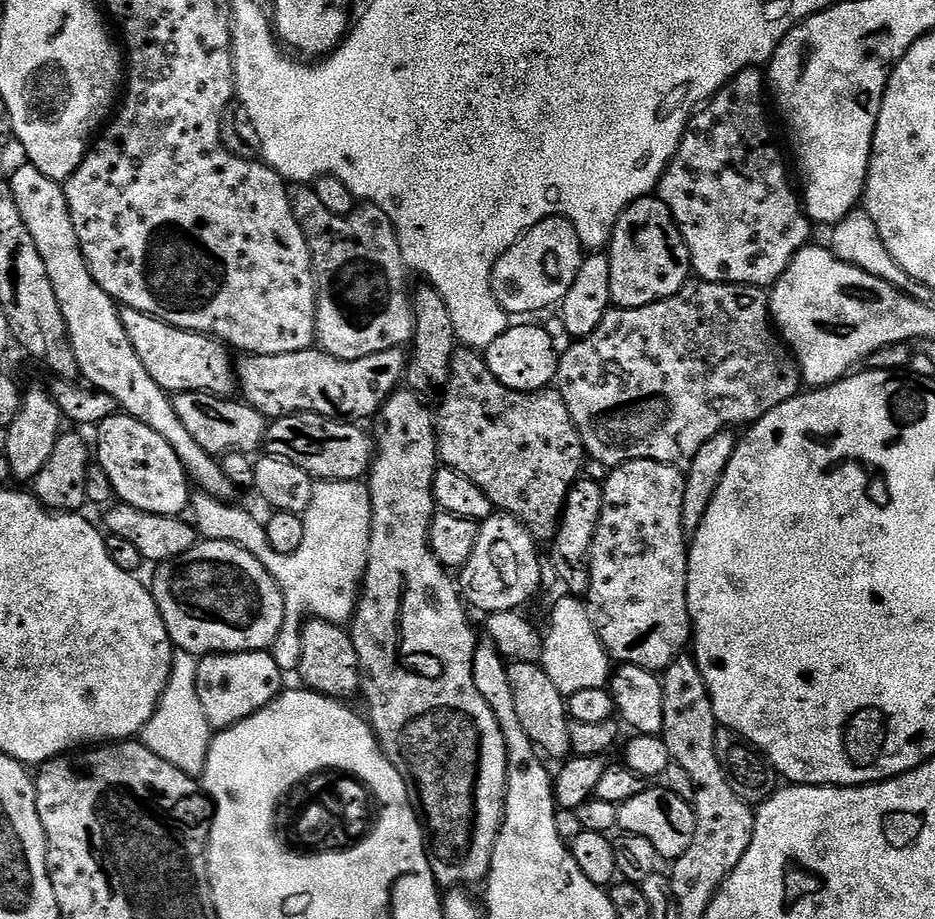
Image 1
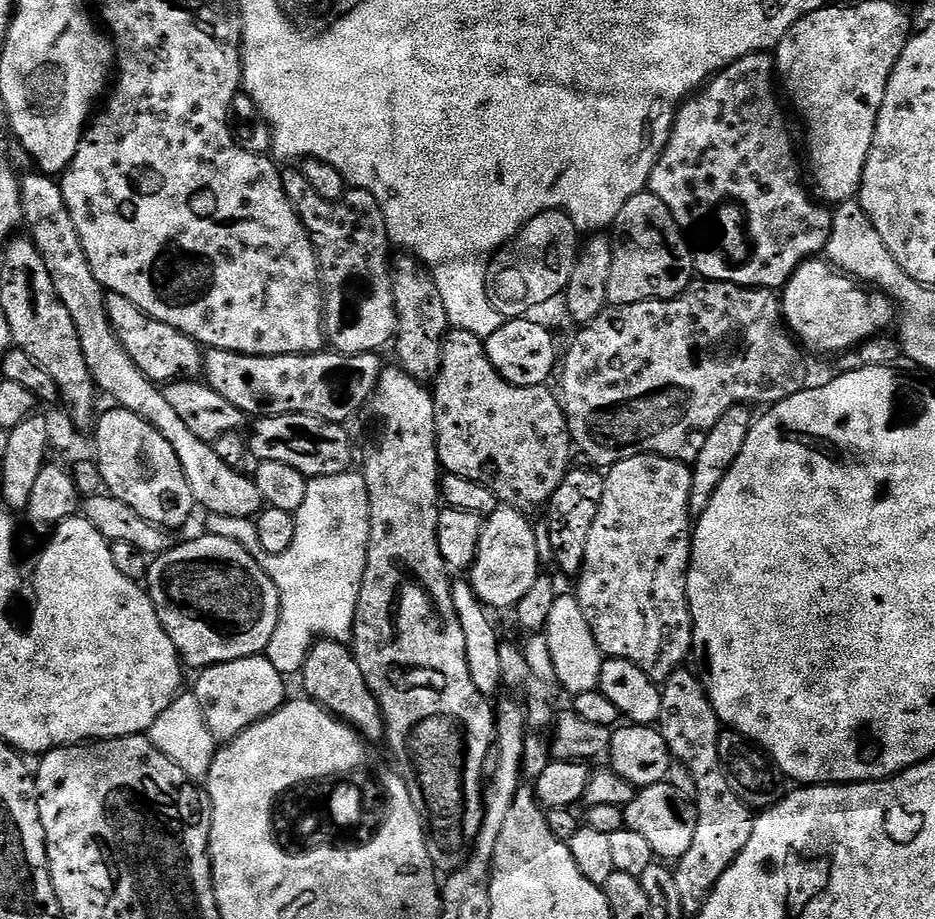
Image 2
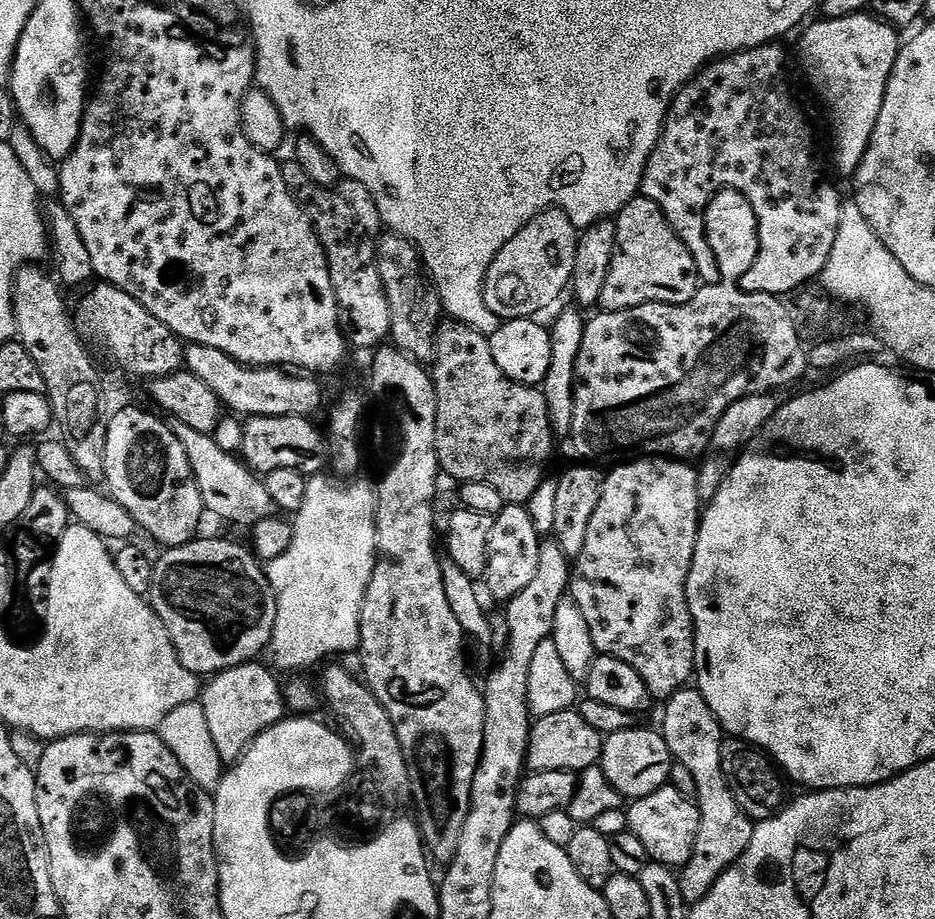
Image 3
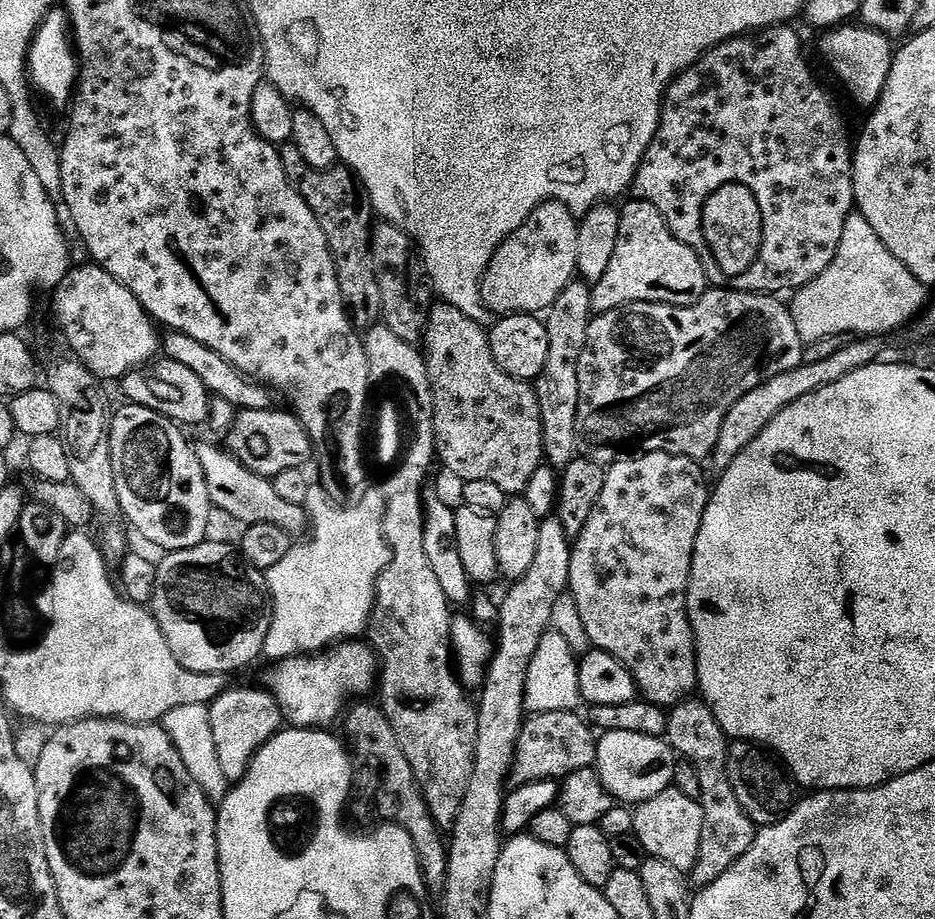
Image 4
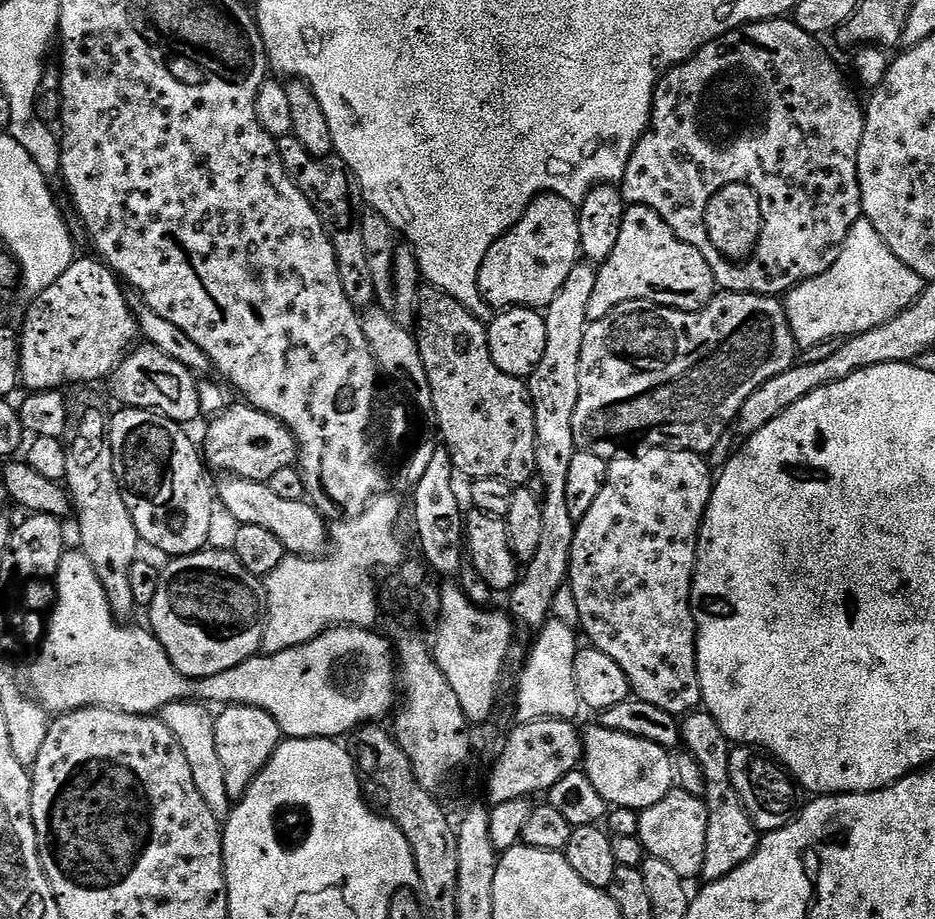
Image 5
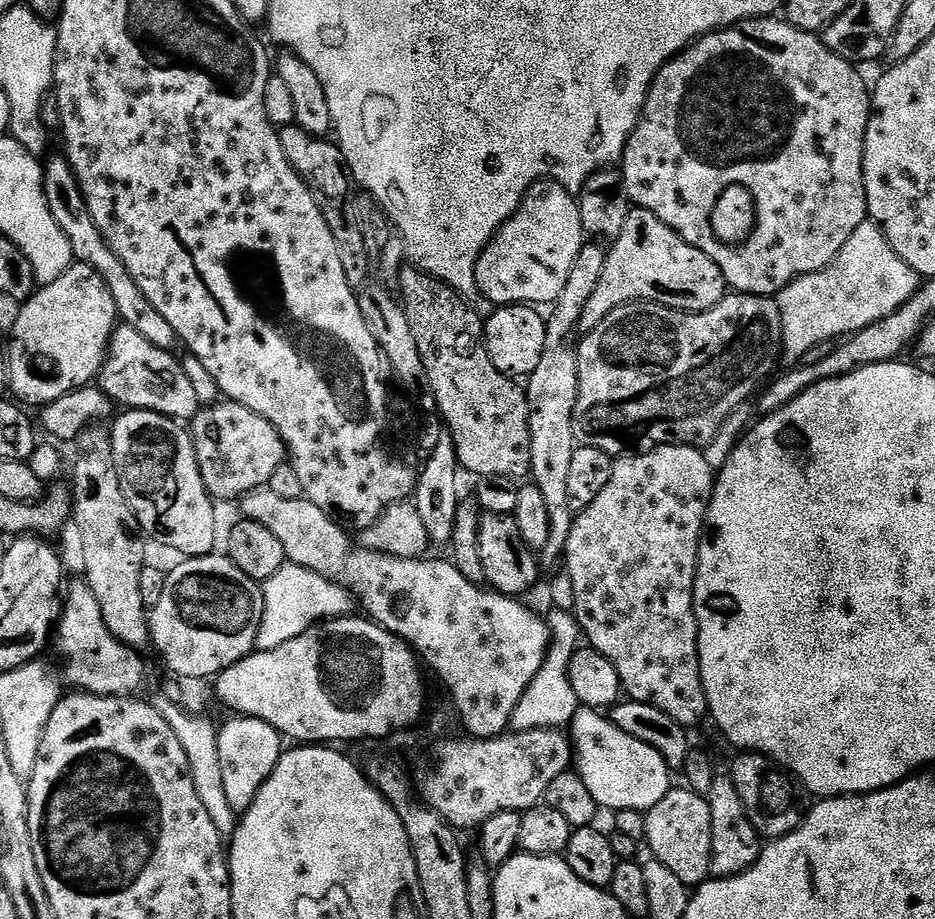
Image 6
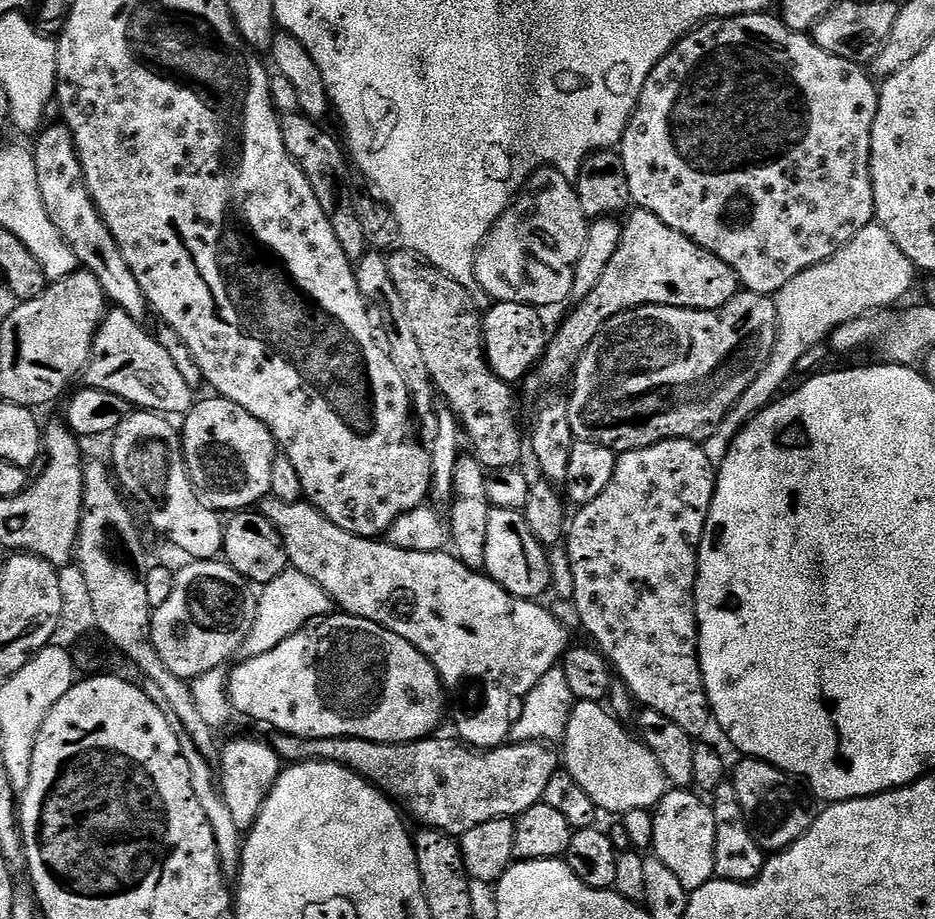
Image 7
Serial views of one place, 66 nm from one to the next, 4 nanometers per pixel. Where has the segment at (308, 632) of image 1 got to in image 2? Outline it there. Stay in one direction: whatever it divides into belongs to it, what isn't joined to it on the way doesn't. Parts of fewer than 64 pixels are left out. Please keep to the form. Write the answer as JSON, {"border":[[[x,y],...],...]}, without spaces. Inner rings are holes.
{"border":[[[318,640],[308,652],[302,669],[303,676],[303,695],[307,699],[313,700],[333,716],[343,720],[365,741],[384,740],[384,716],[380,713],[370,686],[366,686],[366,678],[362,678],[356,656],[347,643],[339,640]]]}

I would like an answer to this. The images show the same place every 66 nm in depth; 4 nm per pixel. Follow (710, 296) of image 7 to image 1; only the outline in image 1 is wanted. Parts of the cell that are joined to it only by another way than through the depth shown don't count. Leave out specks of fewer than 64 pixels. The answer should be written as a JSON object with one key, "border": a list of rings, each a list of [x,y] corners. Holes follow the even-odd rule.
{"border":[[[655,195],[638,198],[633,204],[628,205],[627,210],[617,218],[606,255],[610,262],[612,304],[617,308],[641,308],[647,304],[676,296],[693,275],[690,250],[682,238],[680,227],[674,222],[664,201]]]}

